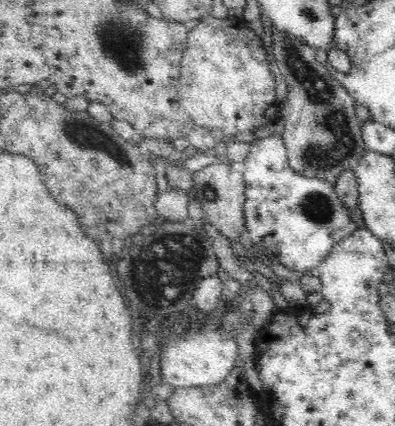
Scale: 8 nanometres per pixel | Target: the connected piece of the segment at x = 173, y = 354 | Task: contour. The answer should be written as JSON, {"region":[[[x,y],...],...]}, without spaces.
{"region":[[[210,327],[201,331],[190,331],[190,333],[182,333],[182,335],[167,334],[165,332],[165,339],[160,355],[160,369],[161,379],[166,384],[177,387],[202,387],[220,385],[228,375],[233,371],[234,365],[238,360],[238,344],[237,341],[230,337],[222,329]]]}

